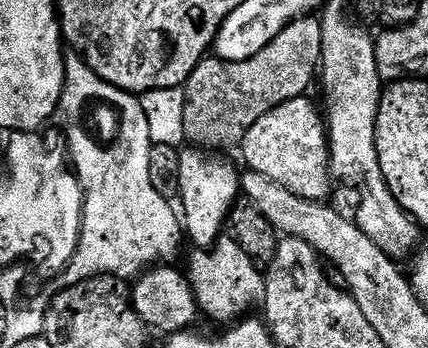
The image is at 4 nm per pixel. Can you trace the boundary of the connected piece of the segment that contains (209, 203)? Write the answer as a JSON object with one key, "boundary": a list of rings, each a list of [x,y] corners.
{"boundary":[[[185,147],[179,157],[179,209],[183,214],[183,229],[197,247],[209,247],[222,236],[229,220],[229,212],[238,204],[241,177],[228,161],[228,156],[200,147]]]}

